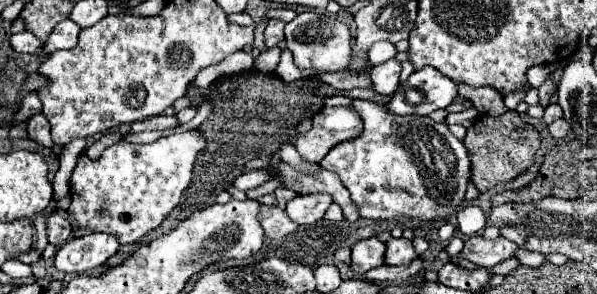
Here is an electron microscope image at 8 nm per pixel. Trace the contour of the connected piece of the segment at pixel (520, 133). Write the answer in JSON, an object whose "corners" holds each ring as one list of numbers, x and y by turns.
{"corners":[[509,110,499,118,479,116,467,130,463,142,473,162,473,184,479,192,487,192,493,186,511,182,513,178,523,174,535,162,535,152,541,144,541,138,533,126,523,124,515,110]]}

